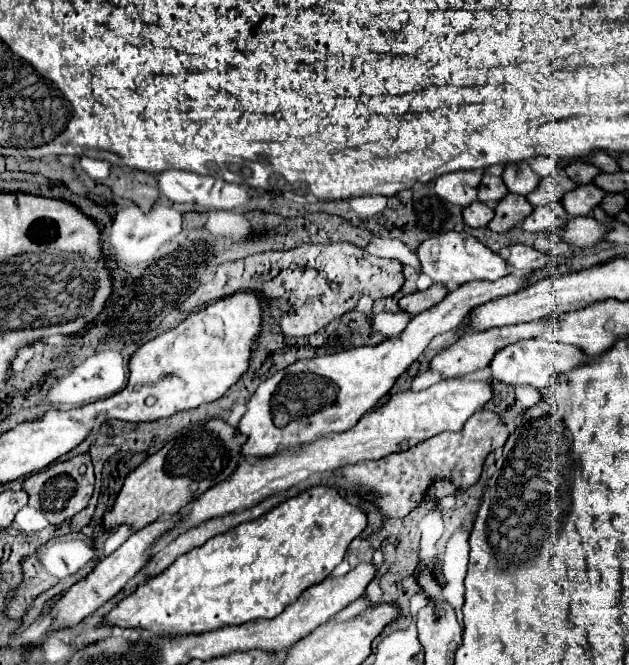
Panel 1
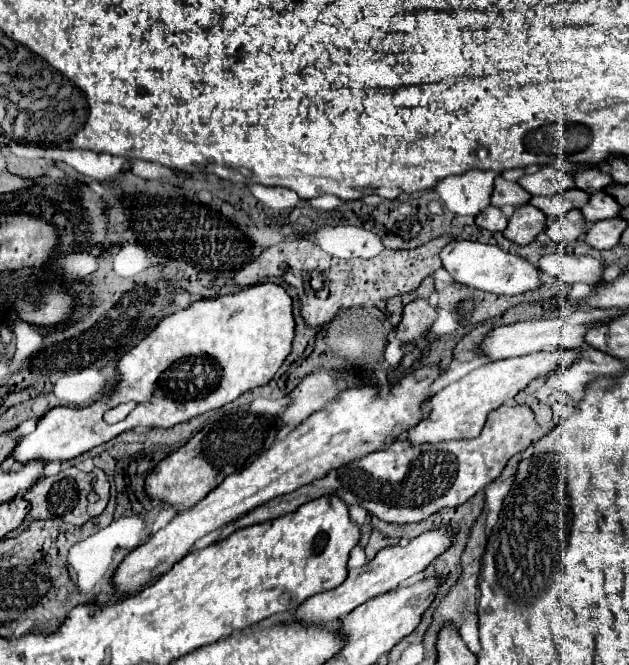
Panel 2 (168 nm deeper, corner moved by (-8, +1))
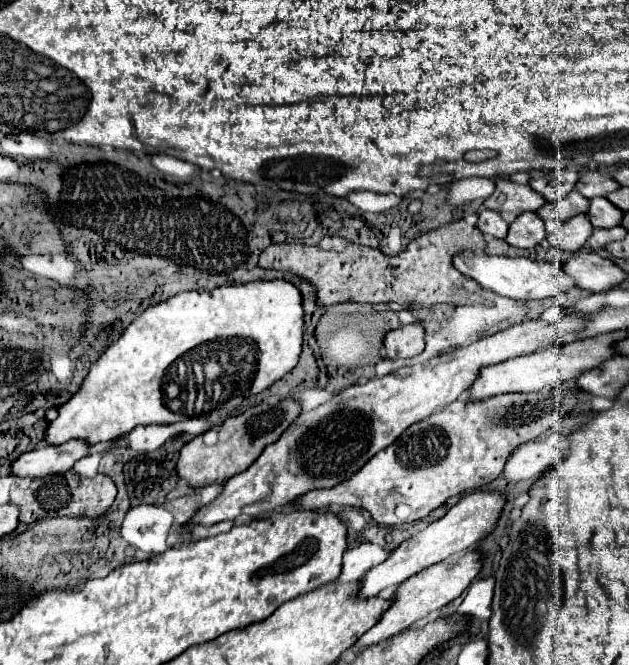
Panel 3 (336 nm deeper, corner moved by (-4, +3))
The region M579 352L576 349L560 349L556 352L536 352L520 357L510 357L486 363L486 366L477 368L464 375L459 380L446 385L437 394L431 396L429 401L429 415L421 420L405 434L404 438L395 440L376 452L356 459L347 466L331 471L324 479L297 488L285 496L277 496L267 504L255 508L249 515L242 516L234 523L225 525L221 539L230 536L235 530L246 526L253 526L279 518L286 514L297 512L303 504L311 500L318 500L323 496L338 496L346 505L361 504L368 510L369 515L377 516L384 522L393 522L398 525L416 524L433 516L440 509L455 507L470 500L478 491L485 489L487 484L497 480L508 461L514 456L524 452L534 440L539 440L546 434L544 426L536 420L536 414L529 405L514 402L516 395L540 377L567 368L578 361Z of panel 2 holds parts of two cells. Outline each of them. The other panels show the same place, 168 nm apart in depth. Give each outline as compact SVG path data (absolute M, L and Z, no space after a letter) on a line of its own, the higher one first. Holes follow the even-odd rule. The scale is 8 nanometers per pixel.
M560 349L556 352L536 352L520 357L510 357L486 363L446 385L429 401L429 415L405 434L411 444L437 444L450 440L471 439L480 435L488 414L505 404L513 403L516 395L540 377L567 368L578 361L576 349Z
M509 403L499 406L488 414L484 427L480 435L471 439L450 440L439 442L437 444L411 444L407 439L401 438L395 440L381 448L376 452L363 456L362 459L356 459L347 466L340 467L335 471L331 471L324 479L314 480L314 482L297 488L295 492L290 492L285 496L277 496L274 500L270 500L267 504L262 504L259 508L255 508L249 515L242 516L234 523L225 525L221 539L230 536L235 530L246 526L253 526L261 522L267 522L273 518L279 518L286 514L297 512L298 508L303 504L307 504L311 500L318 500L323 496L338 496L346 505L361 504L362 508L368 510L369 515L377 516L384 522L393 522L398 525L416 524L426 520L429 516L433 516L440 509L447 507L455 507L470 500L478 491L485 489L487 484L497 480L502 470L508 464L508 461L514 456L524 452L534 440L539 440L546 434L544 426L536 420L536 414L529 405Z

